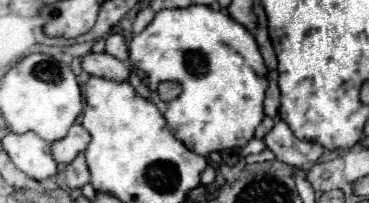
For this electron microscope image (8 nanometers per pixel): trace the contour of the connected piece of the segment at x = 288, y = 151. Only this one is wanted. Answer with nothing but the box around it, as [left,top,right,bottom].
[263,120,325,166]

